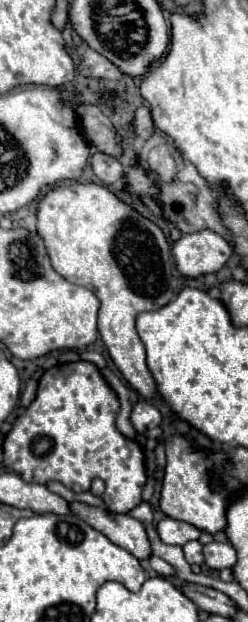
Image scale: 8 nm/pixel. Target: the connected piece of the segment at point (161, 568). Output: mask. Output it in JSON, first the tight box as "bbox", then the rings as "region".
{"bbox":[149,555,175,577],"region":[[[155,555],[149,559],[149,565],[151,565],[159,575],[163,575],[163,577],[171,577],[171,575],[175,575],[175,569],[173,569],[167,561],[163,561],[163,559],[155,557]]]}

